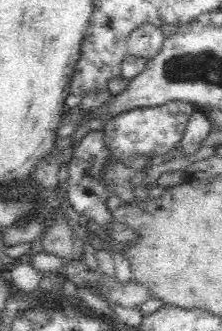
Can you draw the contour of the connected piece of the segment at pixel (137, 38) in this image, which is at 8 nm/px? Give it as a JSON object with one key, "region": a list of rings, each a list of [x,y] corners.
{"region":[[[155,24],[138,25],[129,34],[127,40],[128,54],[133,57],[151,59],[161,51],[164,39],[161,28]]]}

